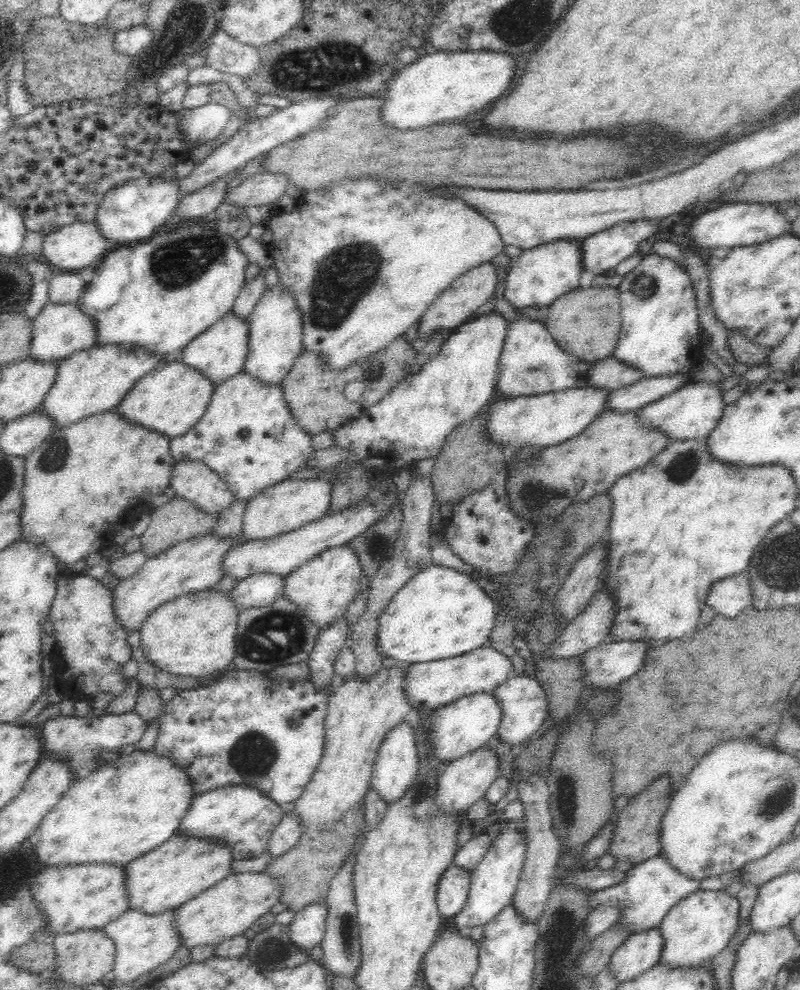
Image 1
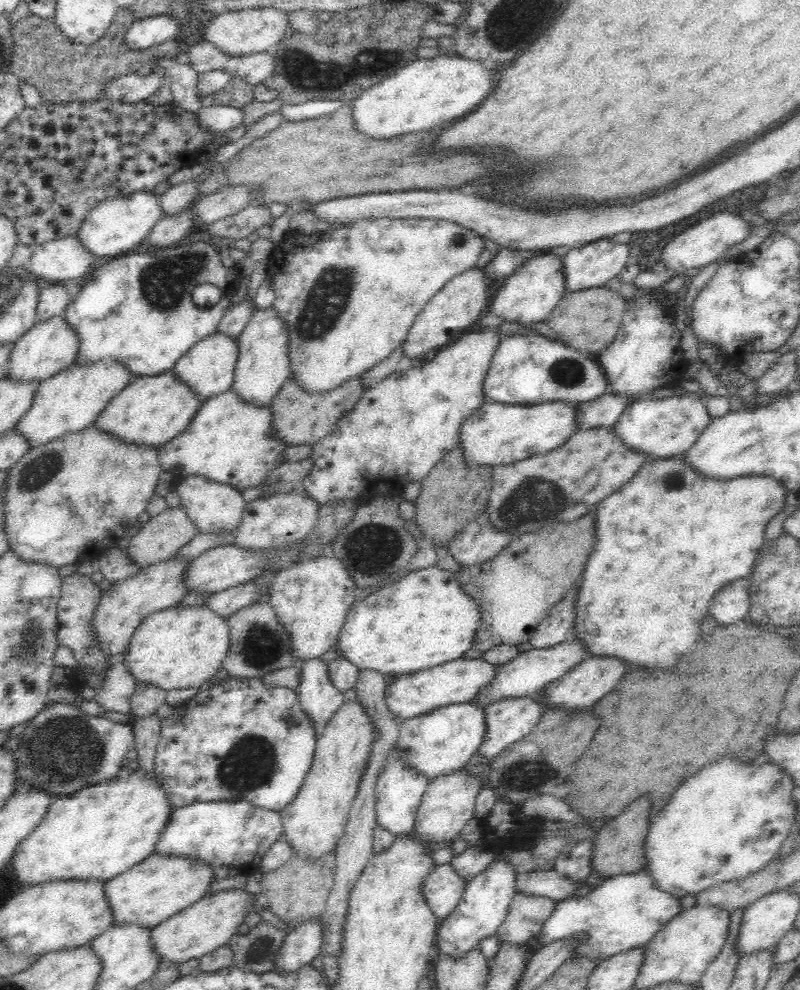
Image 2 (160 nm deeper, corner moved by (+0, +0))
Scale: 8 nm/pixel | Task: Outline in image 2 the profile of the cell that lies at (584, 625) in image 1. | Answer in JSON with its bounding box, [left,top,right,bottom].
[470,637,590,708]

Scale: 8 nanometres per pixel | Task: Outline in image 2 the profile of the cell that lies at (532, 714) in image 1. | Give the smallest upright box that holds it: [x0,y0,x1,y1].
[477,696,544,760]

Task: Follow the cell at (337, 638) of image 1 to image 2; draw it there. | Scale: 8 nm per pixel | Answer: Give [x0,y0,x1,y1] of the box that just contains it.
[295,659,346,736]

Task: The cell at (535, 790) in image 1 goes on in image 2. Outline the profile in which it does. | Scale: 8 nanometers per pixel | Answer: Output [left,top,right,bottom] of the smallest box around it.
[494,894,557,945]

